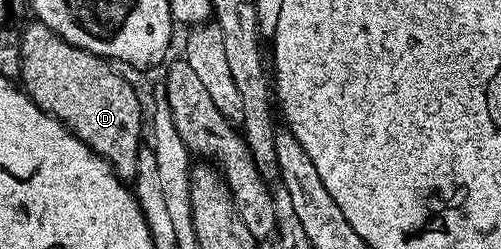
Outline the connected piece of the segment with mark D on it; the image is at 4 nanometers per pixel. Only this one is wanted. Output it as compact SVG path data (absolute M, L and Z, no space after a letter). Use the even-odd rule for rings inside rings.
M30 23L23 27L20 42L18 76L22 91L35 106L55 116L72 135L108 161L122 181L133 181L138 151L144 146L144 104L136 98L136 90L116 74L105 56L80 50L64 42L48 26Z

